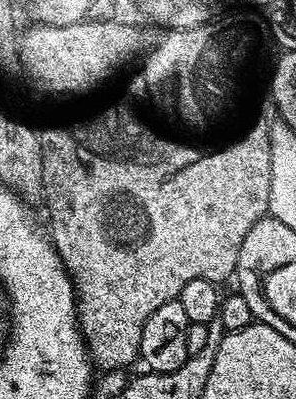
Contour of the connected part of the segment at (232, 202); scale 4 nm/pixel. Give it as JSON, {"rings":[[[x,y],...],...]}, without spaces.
{"rings":[[[221,17],[210,19],[199,27],[187,27],[186,29],[163,29],[152,23],[141,25],[128,25],[121,19],[107,21],[90,21],[88,19],[79,23],[67,23],[67,27],[55,27],[54,25],[43,25],[40,23],[30,24],[30,29],[20,34],[21,43],[21,64],[24,76],[31,86],[31,101],[41,108],[41,125],[39,121],[39,132],[41,134],[41,162],[43,163],[43,202],[49,208],[49,229],[53,246],[57,248],[57,253],[61,257],[61,262],[65,265],[65,270],[69,273],[73,281],[73,291],[75,294],[75,308],[77,310],[77,323],[81,326],[81,336],[85,338],[85,348],[89,350],[89,356],[96,368],[101,371],[110,369],[125,369],[134,360],[138,360],[141,351],[141,340],[143,339],[143,327],[163,303],[171,303],[183,291],[184,285],[191,283],[191,279],[207,279],[224,283],[232,278],[237,272],[237,260],[239,259],[239,247],[243,247],[243,239],[247,239],[247,231],[255,227],[262,217],[269,213],[269,196],[271,195],[271,137],[272,127],[275,124],[275,100],[271,92],[271,65],[265,62],[265,53],[275,49],[275,41],[265,30],[265,25],[257,17]]]}

